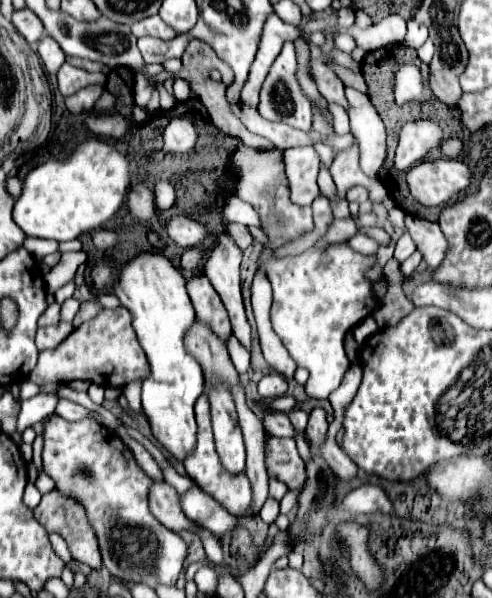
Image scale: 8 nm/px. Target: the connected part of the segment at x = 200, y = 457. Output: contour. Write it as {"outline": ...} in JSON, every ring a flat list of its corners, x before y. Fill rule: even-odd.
{"outline":[[200,395,200,399,196,401,196,407,194,407,194,413,196,413,196,423,198,423,198,445,196,445,196,451,184,461,186,473,188,473,188,477,192,481,196,481,196,485,202,487,202,491,206,495,210,495,212,499,216,499,232,515,242,517,244,511,248,509,250,501,252,501,250,481,248,481,246,473,228,475,228,471,224,471,224,467,220,463,220,457,216,453,216,447,214,447,214,435,212,435,212,425,210,425,210,407,208,407,206,395]]}

